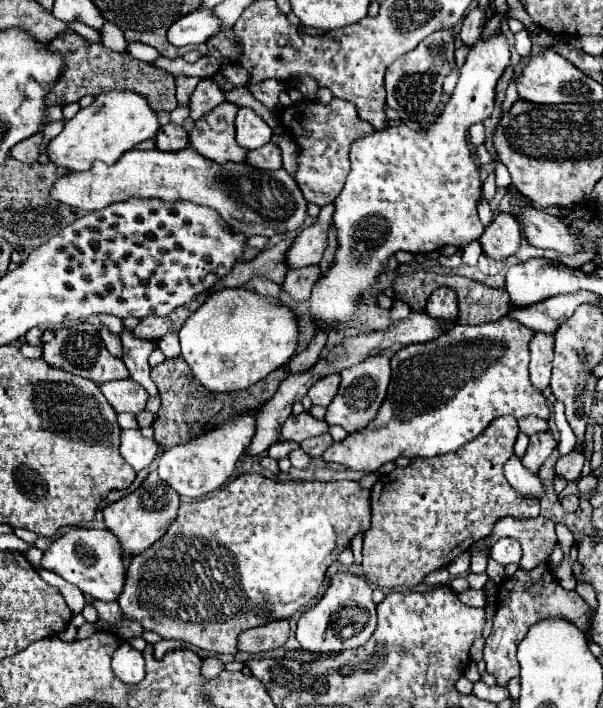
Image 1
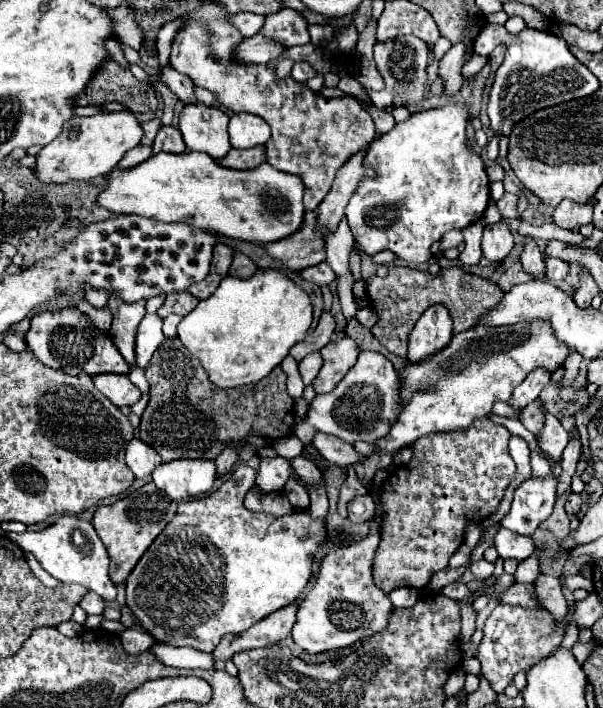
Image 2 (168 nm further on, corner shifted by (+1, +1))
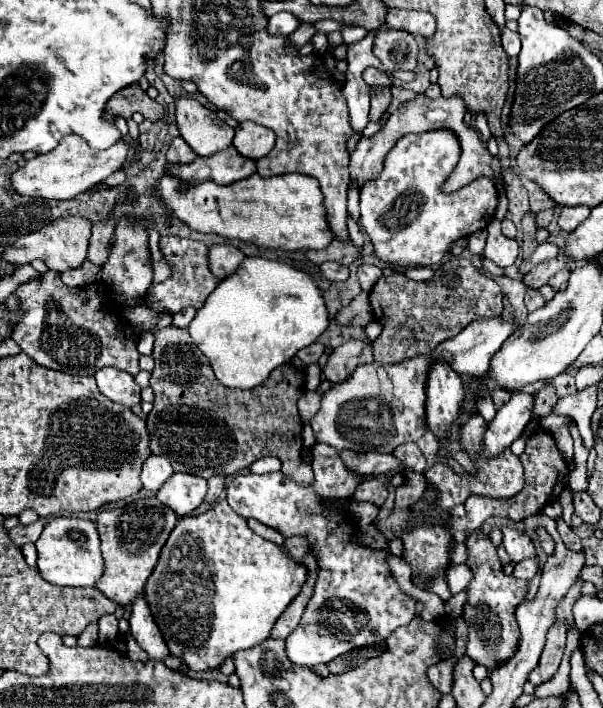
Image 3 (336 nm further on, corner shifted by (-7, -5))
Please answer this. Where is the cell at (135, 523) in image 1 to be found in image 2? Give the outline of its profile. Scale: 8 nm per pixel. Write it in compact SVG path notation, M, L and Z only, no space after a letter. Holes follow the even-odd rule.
M146 483L144 487L136 489L134 493L126 495L124 499L116 501L114 505L102 505L96 507L92 525L96 527L96 533L104 541L108 555L110 555L110 577L114 583L124 581L138 559L144 555L144 551L152 545L156 535L164 531L164 527L172 521L176 513L176 501L170 499L162 489L156 489L156 485Z

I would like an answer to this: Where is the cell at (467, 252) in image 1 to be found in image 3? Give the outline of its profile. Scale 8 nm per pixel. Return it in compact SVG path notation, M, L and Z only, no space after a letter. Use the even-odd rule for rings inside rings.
M486 229L482 231L476 231L474 235L468 237L468 251L474 253L474 255L480 255L484 251L484 243L486 243Z

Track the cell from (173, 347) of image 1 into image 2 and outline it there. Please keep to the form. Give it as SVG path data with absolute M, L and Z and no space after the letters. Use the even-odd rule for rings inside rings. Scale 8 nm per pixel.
M168 315L166 319L164 319L164 335L168 337L168 339L176 339L176 325L180 323L180 319L182 317L178 317L178 315Z

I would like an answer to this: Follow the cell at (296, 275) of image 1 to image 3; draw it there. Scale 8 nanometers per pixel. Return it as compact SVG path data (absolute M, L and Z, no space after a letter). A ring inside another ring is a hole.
M326 261L326 263L322 263L322 265L320 265L320 271L322 271L322 275L324 275L326 279L330 279L330 281L346 281L348 275L350 275L348 267L342 265L342 263L336 263L336 261Z

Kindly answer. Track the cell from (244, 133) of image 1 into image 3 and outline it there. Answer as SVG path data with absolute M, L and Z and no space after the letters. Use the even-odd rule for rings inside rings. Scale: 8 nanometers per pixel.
M244 121L236 127L236 137L234 137L234 147L240 155L248 159L262 159L274 149L276 135L268 127L262 127L252 121Z

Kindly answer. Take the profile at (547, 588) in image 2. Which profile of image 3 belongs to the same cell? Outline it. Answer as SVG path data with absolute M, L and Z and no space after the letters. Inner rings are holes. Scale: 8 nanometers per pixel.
M554 623L550 629L548 629L548 635L546 635L546 647L542 651L542 657L540 657L540 663L538 667L530 673L528 681L534 683L534 685L540 685L548 679L554 677L554 673L558 671L558 665L562 661L562 655L564 655L564 647L566 647L566 625L560 625L560 623Z

